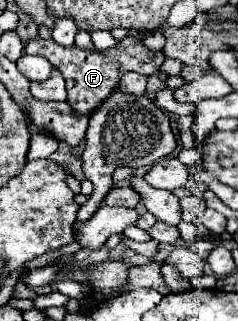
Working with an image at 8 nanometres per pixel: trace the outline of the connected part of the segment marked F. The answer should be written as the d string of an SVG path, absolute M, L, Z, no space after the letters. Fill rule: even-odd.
M129 29L129 35L121 39L113 49L101 49L95 53L87 53L87 49L79 49L77 45L63 47L63 45L57 45L53 39L43 39L39 35L27 43L25 51L29 55L41 55L49 59L49 63L65 75L67 103L79 115L91 115L101 105L101 101L105 101L107 95L111 95L111 91L119 85L119 79L123 73L135 71L139 75L149 77L157 73L161 63L165 61L165 55L161 51L151 51L143 45L143 31L139 29Z

